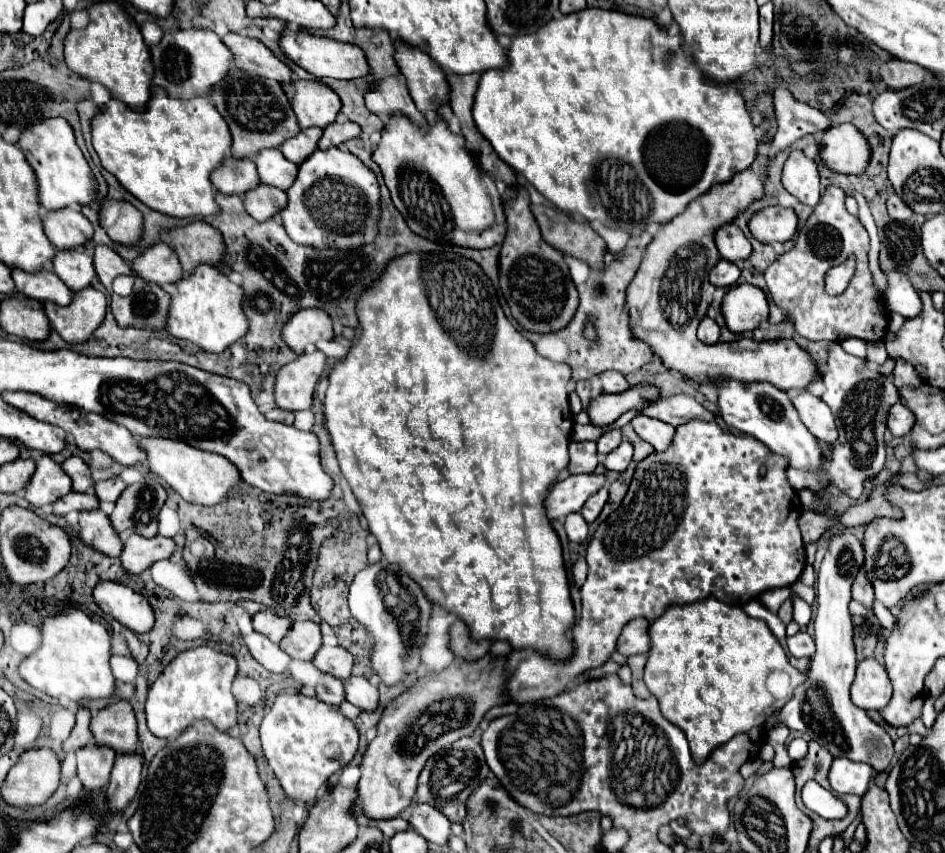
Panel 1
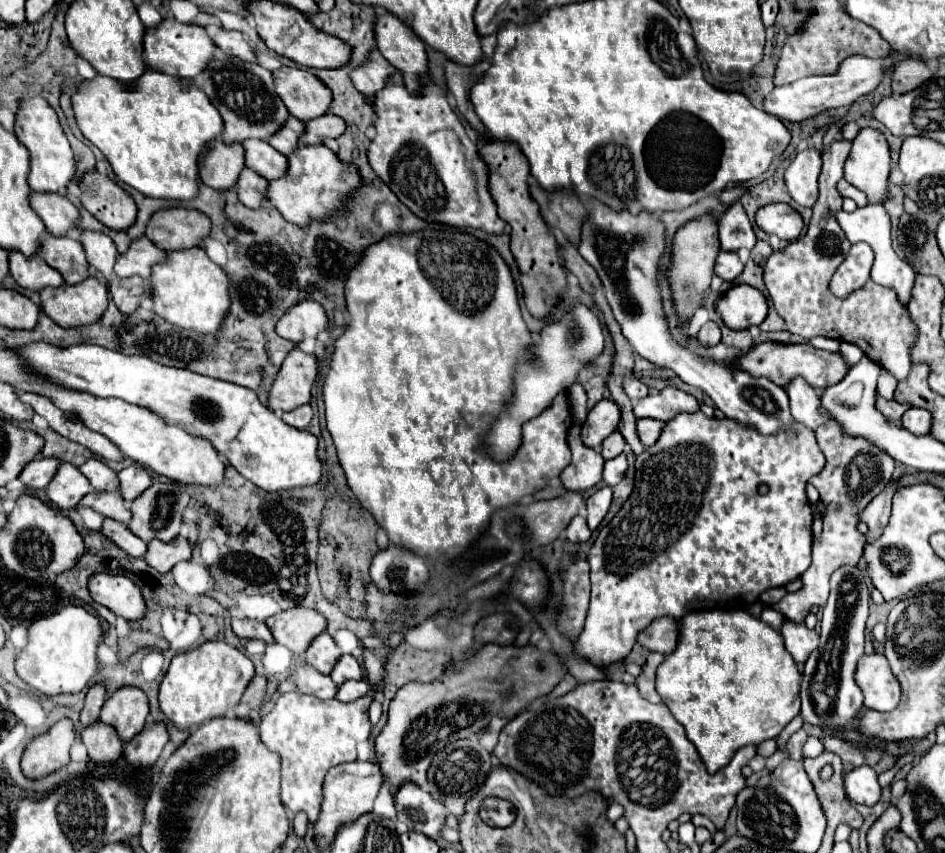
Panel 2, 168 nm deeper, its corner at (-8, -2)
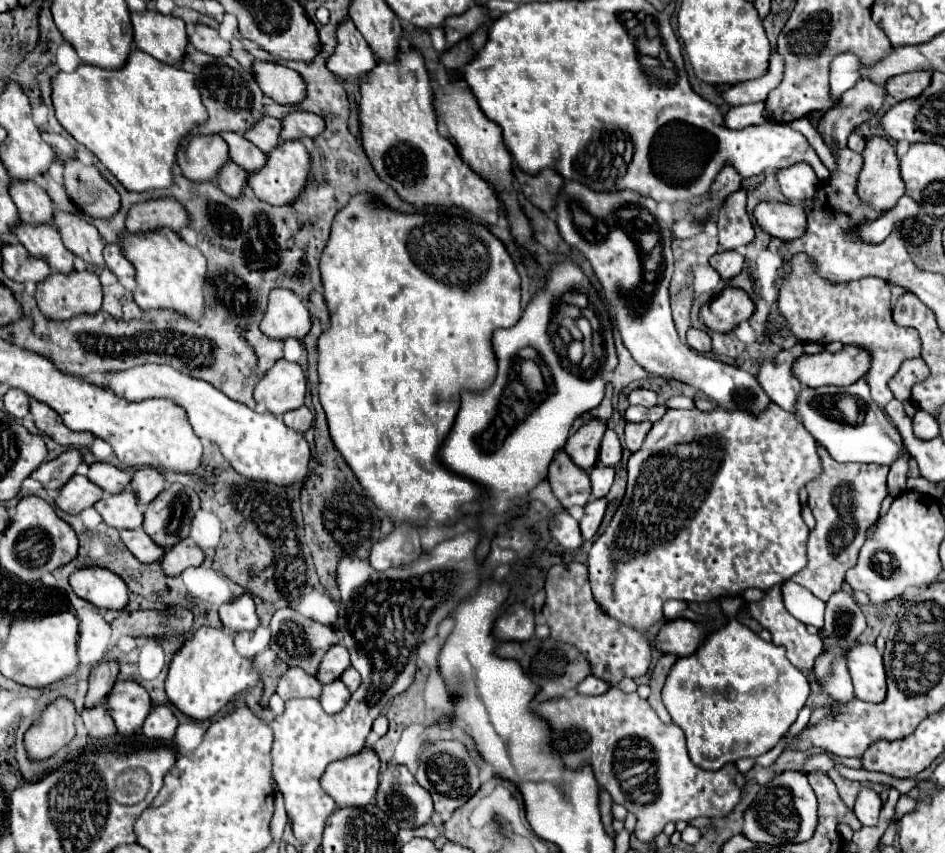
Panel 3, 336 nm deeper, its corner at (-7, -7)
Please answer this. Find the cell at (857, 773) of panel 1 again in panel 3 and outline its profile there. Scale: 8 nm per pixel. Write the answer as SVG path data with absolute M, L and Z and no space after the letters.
M862 786L856 796L856 804L854 804L854 814L858 816L858 820L864 826L876 826L880 808L882 808L880 794L876 790L872 790L870 786Z

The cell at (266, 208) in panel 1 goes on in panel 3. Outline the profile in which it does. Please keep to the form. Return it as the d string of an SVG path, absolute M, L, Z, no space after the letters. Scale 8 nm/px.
M228 162L218 174L218 186L228 196L242 196L246 182L248 182L248 172L244 172L244 168L240 168L234 162Z

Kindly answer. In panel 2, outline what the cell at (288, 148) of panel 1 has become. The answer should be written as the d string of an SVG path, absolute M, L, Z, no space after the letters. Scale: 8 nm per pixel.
M289 117L281 125L281 129L267 139L267 143L271 147L275 147L279 153L289 155L289 151L293 151L293 147L299 147L299 135L301 135L301 131L303 131L303 121L299 121L295 117Z

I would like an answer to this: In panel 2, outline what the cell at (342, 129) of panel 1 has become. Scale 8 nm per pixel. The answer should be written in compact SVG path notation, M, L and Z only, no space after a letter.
M325 113L305 123L305 131L299 137L299 145L321 145L323 139L327 137L337 139L337 135L341 135L343 131L345 131L345 121L337 115Z

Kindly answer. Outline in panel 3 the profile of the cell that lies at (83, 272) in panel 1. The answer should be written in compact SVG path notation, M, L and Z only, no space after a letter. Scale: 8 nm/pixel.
M20 222L14 228L14 234L32 256L48 262L52 272L60 272L60 274L74 272L74 254L68 252L66 246L62 244L62 238L56 226L52 224L30 226Z

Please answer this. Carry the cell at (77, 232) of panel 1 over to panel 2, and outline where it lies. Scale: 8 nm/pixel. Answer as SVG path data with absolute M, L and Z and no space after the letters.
M31 193L29 203L51 235L67 235L79 219L79 209L57 193Z

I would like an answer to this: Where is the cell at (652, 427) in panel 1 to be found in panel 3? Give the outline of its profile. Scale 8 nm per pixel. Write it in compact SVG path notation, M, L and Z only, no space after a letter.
M628 422L626 424L626 436L624 436L626 448L630 452L636 452L642 446L642 442L644 442L646 434L650 432L650 428L652 428L652 424L648 424L648 422Z

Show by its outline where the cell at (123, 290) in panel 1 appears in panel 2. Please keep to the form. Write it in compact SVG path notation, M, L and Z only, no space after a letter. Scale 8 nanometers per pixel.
M139 237L139 239L131 241L131 245L125 253L117 253L115 273L119 277L139 275L147 281L151 265L159 263L159 261L165 261L165 251L153 247L153 243L149 243L147 237Z

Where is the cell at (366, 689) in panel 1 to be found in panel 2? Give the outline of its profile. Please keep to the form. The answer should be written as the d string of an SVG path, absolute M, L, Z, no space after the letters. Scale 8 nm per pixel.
M345 681L343 685L339 685L335 699L343 701L343 703L355 701L361 695L365 695L365 691L369 691L369 685L365 681Z

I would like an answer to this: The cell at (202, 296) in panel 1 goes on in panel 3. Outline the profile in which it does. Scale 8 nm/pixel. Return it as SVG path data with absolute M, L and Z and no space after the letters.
M170 228L146 232L144 236L126 232L120 244L124 256L128 256L136 268L138 286L134 290L134 300L142 310L174 310L190 320L200 320L200 316L204 316L204 280L208 266L198 248L188 246Z

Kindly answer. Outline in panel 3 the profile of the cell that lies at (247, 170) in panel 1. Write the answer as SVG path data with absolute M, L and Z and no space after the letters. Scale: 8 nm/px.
M194 134L188 136L178 150L180 172L196 184L216 180L220 168L228 162L228 144L224 144L220 136Z

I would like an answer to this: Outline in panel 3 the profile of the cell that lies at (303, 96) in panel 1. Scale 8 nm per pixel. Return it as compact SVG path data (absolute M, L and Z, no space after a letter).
M254 62L256 80L266 96L284 106L294 106L304 100L304 78L282 64L272 62Z

